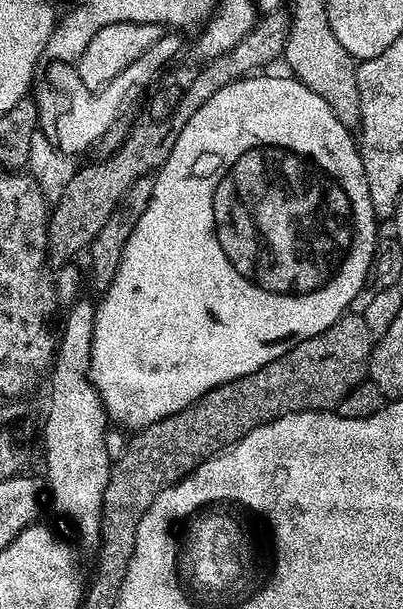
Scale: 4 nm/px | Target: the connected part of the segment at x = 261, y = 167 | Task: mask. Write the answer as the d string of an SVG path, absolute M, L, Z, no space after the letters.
M246 76L224 86L211 99L206 100L205 104L198 108L197 112L194 112L192 119L181 128L180 135L177 136L176 143L173 144L172 154L154 175L155 183L153 184L153 196L149 200L149 208L145 208L141 220L137 220L137 228L133 228L133 234L129 236L129 240L125 244L121 264L117 268L117 276L113 276L113 284L109 284L107 291L98 299L95 308L93 348L91 349L91 382L99 394L99 399L103 402L103 408L108 419L114 425L116 422L119 426L128 426L128 431L141 430L165 416L173 416L177 412L181 412L186 406L193 404L201 396L205 396L205 392L209 392L226 382L237 380L246 374L257 372L265 364L277 360L284 352L299 342L305 341L309 336L317 336L317 332L325 332L325 328L329 328L337 319L348 313L350 301L363 290L366 284L367 273L370 270L372 260L375 258L377 247L377 237L375 238L377 215L371 203L369 184L365 180L365 172L363 171L363 161L359 155L359 147L352 131L347 130L345 124L341 124L341 120L337 120L337 116L333 116L329 104L325 104L325 100L321 100L321 96L309 92L309 88L305 88L300 82L295 81L294 77L259 77L261 76Z

